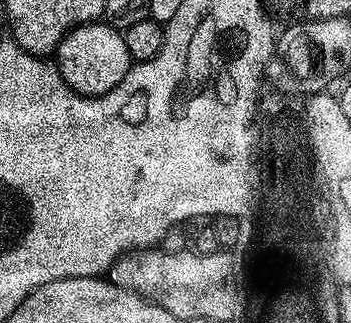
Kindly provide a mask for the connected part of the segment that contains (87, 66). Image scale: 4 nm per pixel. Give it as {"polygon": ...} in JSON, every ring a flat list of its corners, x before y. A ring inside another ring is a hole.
{"polygon":[[90,23,77,26,58,43,55,64,64,81,82,97,102,97,124,82,131,58,122,30,108,23]]}

